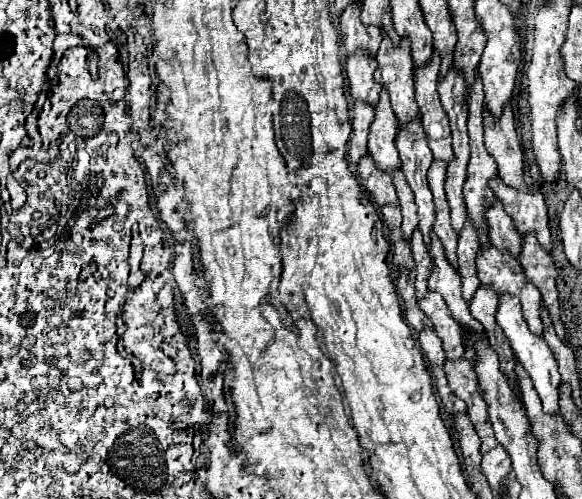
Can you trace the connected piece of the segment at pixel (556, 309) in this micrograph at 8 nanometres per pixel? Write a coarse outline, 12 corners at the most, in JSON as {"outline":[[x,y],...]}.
{"outline":[[524,236],[520,264],[526,280],[540,292],[554,322],[566,342],[560,320],[556,276],[550,254],[534,236]]}

